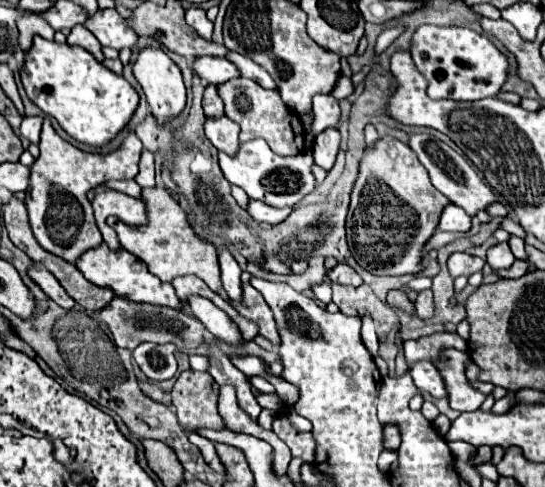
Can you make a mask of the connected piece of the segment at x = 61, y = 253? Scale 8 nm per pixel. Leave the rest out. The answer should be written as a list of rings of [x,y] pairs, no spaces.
[[[45,119],[39,149],[41,155],[31,167],[31,187],[25,199],[31,229],[37,243],[45,251],[75,263],[83,251],[103,241],[95,225],[91,203],[87,201],[87,191],[109,179],[133,179],[137,175],[137,163],[141,157],[141,141],[135,133],[129,133],[117,151],[107,155],[87,153],[61,139],[51,127],[51,121]]]

